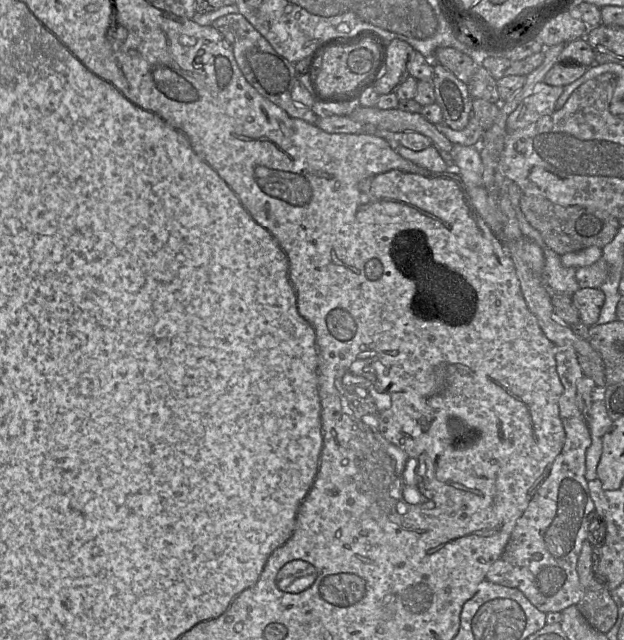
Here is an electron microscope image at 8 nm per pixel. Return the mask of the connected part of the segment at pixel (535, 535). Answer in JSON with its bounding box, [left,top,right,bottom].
[486,346,596,613]

